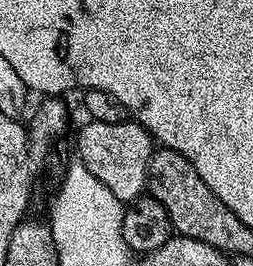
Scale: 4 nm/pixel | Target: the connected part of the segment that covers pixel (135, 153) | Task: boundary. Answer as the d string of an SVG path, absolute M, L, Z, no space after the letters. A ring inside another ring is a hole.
M127 119L120 123L87 120L85 124L86 126L78 133L78 153L82 156L79 157L80 164L88 167L88 171L92 171L92 175L96 175L96 179L100 179L100 183L104 183L104 187L108 187L108 191L112 191L116 199L120 199L123 203L129 203L143 196L148 185L146 176L150 157L156 152L156 142L149 131L134 119Z

